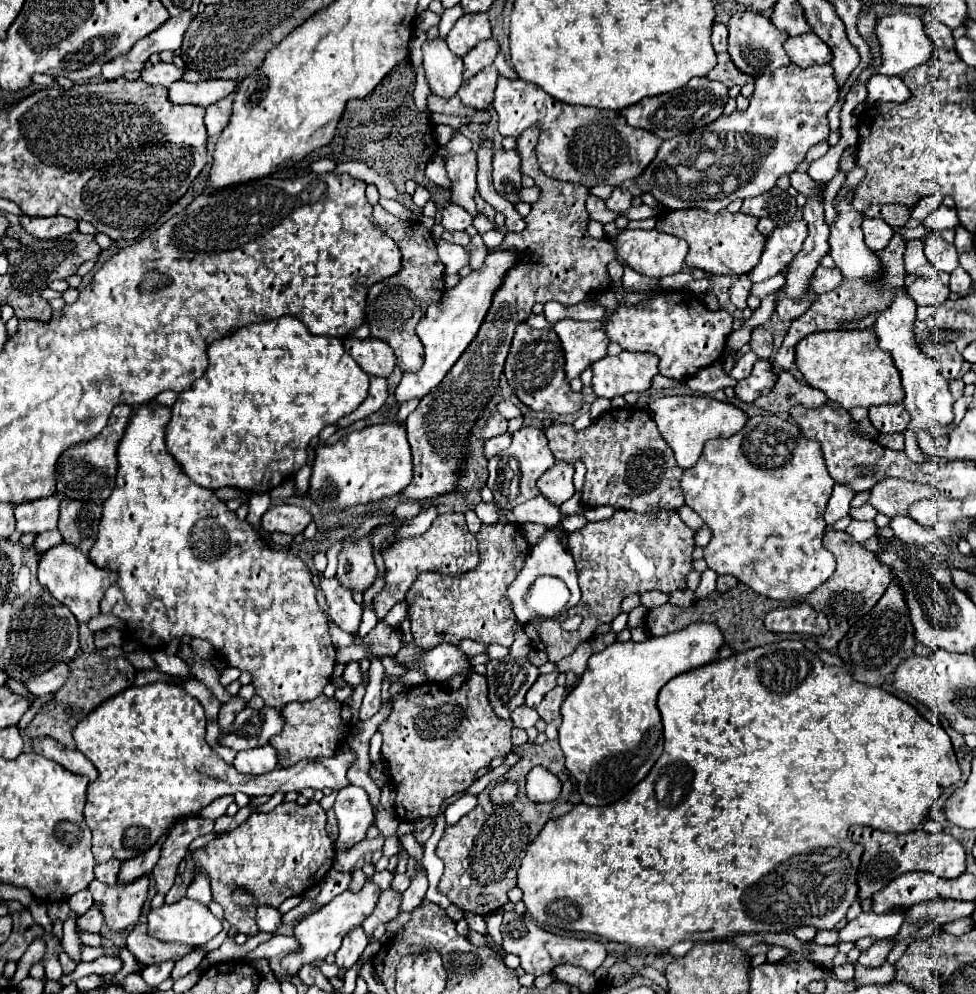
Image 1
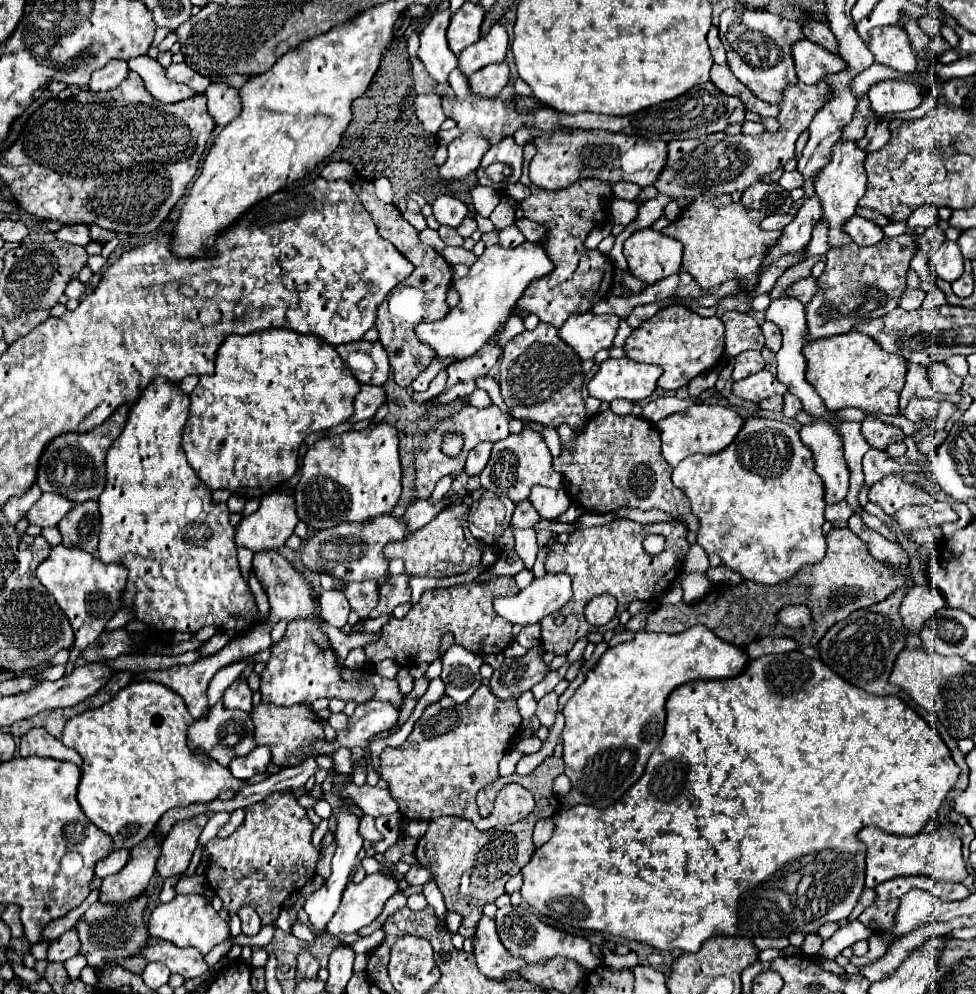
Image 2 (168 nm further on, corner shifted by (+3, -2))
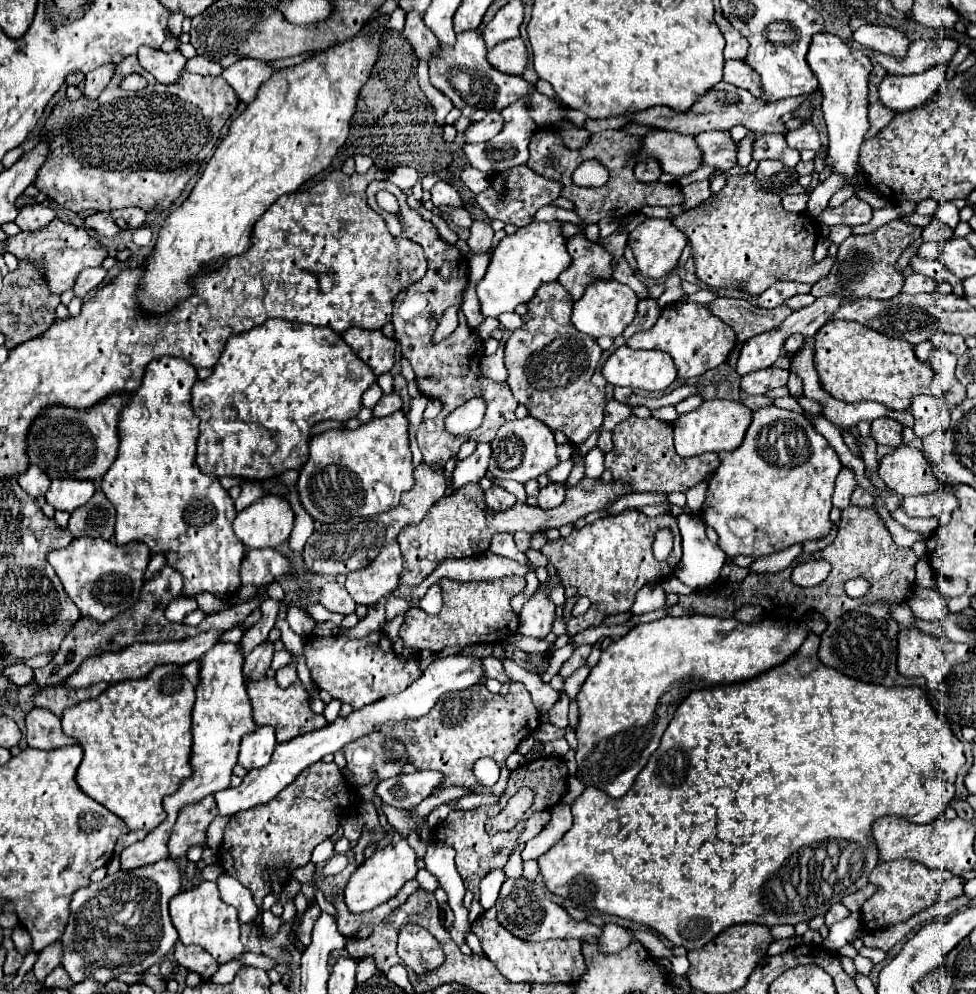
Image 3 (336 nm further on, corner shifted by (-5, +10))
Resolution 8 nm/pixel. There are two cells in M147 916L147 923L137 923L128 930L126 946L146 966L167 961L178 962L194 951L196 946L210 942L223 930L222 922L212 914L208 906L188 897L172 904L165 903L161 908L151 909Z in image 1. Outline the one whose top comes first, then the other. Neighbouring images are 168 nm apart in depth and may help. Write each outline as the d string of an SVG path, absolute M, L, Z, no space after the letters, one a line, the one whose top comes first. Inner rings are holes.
M188 897L181 898L172 904L165 903L161 908L151 909L147 916L148 934L164 943L183 943L193 947L202 946L223 930L222 922L212 914L208 906Z
M137 923L128 931L126 949L146 966L167 961L178 962L195 949L189 944L157 940L148 934L147 923Z

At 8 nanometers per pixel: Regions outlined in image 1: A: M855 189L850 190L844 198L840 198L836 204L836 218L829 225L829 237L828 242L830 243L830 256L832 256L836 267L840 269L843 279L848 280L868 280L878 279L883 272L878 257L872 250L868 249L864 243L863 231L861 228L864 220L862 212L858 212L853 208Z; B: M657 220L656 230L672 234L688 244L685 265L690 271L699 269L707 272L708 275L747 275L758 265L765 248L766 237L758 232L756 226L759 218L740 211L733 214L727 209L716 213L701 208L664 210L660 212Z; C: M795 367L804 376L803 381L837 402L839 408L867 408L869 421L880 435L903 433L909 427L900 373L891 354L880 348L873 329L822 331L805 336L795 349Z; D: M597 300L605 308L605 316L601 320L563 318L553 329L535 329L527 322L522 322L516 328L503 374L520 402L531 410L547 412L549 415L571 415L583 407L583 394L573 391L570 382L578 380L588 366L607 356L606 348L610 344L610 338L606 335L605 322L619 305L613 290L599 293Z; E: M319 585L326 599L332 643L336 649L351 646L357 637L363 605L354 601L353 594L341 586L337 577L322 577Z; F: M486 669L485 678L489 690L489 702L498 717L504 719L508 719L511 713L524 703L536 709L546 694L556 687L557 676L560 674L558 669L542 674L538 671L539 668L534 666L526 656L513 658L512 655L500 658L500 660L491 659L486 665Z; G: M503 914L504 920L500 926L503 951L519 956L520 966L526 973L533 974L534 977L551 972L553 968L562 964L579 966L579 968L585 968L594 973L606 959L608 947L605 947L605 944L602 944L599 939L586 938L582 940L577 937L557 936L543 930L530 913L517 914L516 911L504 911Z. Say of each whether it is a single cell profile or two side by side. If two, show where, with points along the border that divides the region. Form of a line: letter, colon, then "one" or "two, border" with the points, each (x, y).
A: one
B: one
C: two, border (902, 403), (871, 405), (867, 408)
D: two, border (553, 328), (561, 343), (565, 377), (569, 382)
E: two, border (329, 620), (331, 619), (345, 631), (355, 634)
F: two, border (540, 673), (527, 690), (524, 697), (525, 702)
G: one

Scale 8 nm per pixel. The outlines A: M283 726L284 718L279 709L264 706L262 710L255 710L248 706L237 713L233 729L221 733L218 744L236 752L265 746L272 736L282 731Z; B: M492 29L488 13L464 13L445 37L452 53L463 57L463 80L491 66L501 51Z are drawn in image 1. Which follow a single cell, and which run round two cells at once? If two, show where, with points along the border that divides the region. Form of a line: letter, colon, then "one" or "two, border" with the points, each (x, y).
A: one
B: two, border (491, 37), (480, 40), (463, 57)

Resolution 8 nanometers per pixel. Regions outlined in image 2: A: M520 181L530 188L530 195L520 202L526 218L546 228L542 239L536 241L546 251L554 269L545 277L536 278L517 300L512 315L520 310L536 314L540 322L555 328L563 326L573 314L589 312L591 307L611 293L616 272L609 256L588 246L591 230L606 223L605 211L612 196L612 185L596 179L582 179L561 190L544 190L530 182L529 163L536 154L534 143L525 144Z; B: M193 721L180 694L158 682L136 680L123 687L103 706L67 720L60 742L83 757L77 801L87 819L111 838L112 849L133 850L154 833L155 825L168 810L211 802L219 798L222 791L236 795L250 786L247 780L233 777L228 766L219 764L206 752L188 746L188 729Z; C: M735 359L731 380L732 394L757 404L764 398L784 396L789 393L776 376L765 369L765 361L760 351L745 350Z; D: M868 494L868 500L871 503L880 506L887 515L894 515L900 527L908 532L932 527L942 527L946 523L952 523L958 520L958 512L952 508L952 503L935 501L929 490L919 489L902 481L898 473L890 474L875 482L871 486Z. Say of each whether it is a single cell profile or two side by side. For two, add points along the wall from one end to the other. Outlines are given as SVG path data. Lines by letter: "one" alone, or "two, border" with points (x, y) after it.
A: one
B: one
C: two, border (764, 367), (748, 375), (733, 382)
D: two, border (934, 500), (926, 504), (904, 505), (893, 514)

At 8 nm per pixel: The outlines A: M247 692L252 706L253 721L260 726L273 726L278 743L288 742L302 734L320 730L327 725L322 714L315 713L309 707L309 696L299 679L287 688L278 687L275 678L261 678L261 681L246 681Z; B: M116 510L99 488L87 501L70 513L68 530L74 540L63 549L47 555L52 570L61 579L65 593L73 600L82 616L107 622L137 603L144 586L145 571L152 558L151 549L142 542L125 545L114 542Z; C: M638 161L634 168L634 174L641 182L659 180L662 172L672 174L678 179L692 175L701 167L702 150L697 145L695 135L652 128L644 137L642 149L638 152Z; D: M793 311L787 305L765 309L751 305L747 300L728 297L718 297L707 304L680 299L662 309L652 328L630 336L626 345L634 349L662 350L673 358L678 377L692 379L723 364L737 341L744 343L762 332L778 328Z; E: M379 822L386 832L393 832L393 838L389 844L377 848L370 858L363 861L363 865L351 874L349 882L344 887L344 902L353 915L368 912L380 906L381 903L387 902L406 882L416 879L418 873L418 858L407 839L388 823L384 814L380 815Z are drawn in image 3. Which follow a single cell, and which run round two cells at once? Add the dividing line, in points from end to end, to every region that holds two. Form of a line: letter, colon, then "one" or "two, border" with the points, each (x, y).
A: one
B: two, border (74, 538), (89, 536), (112, 540)
C: two, border (639, 162), (648, 156), (652, 156), (659, 163), (663, 171)
D: two, border (704, 304), (714, 315), (723, 320), (733, 330), (737, 340)
E: one

